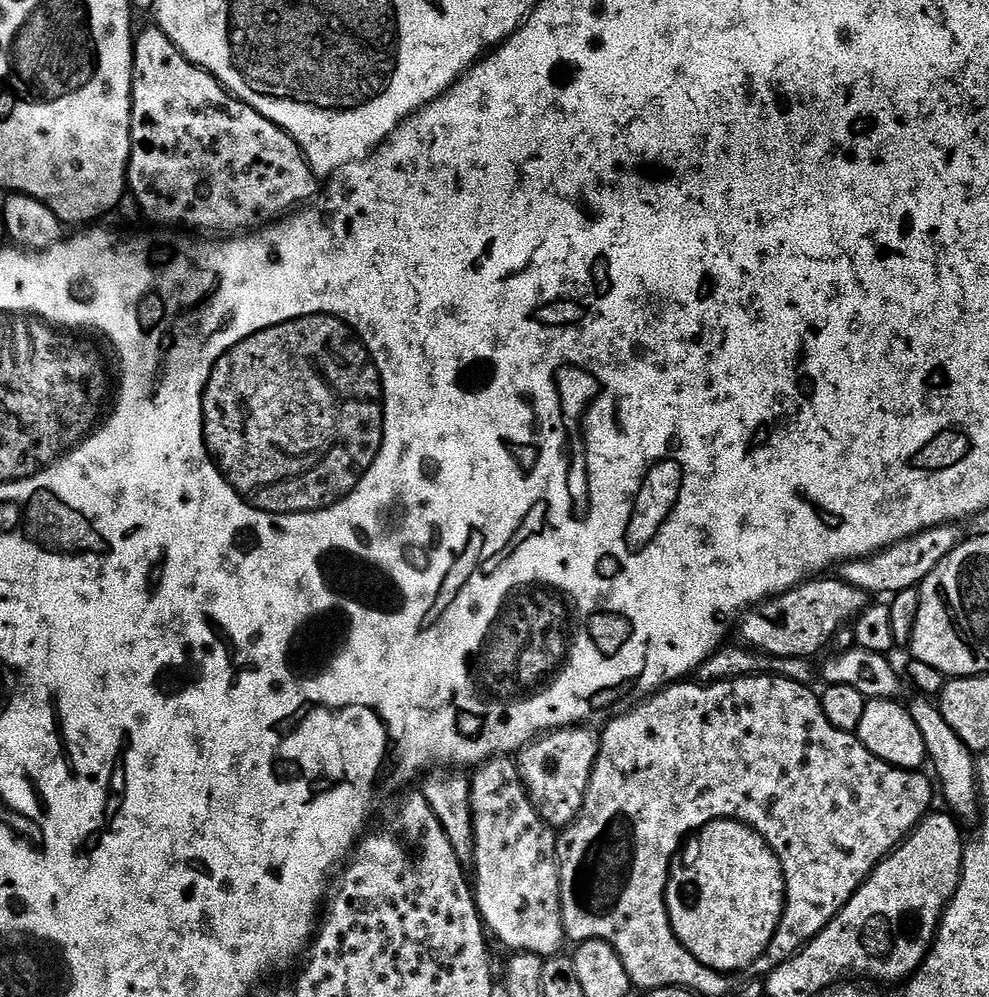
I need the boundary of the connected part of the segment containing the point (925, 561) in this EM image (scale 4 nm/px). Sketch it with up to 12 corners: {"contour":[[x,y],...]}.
{"contour":[[928,528],[862,560],[839,579],[859,592],[915,589],[961,543]]}

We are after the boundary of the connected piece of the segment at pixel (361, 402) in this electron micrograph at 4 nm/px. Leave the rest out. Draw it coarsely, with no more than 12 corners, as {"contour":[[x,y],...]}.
{"contour":[[334,314],[244,344],[244,416],[208,412],[208,468],[260,516],[320,516],[376,468],[384,395]]}

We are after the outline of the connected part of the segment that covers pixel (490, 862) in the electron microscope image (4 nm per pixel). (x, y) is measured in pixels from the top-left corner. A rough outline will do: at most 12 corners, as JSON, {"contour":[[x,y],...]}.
{"contour":[[493,758],[470,776],[476,908],[508,950],[566,944],[546,825]]}

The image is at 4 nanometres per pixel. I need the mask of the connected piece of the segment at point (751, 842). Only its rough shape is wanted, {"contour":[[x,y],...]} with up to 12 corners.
{"contour":[[753,828],[687,837],[662,892],[672,932],[711,972],[751,969],[784,912]]}

